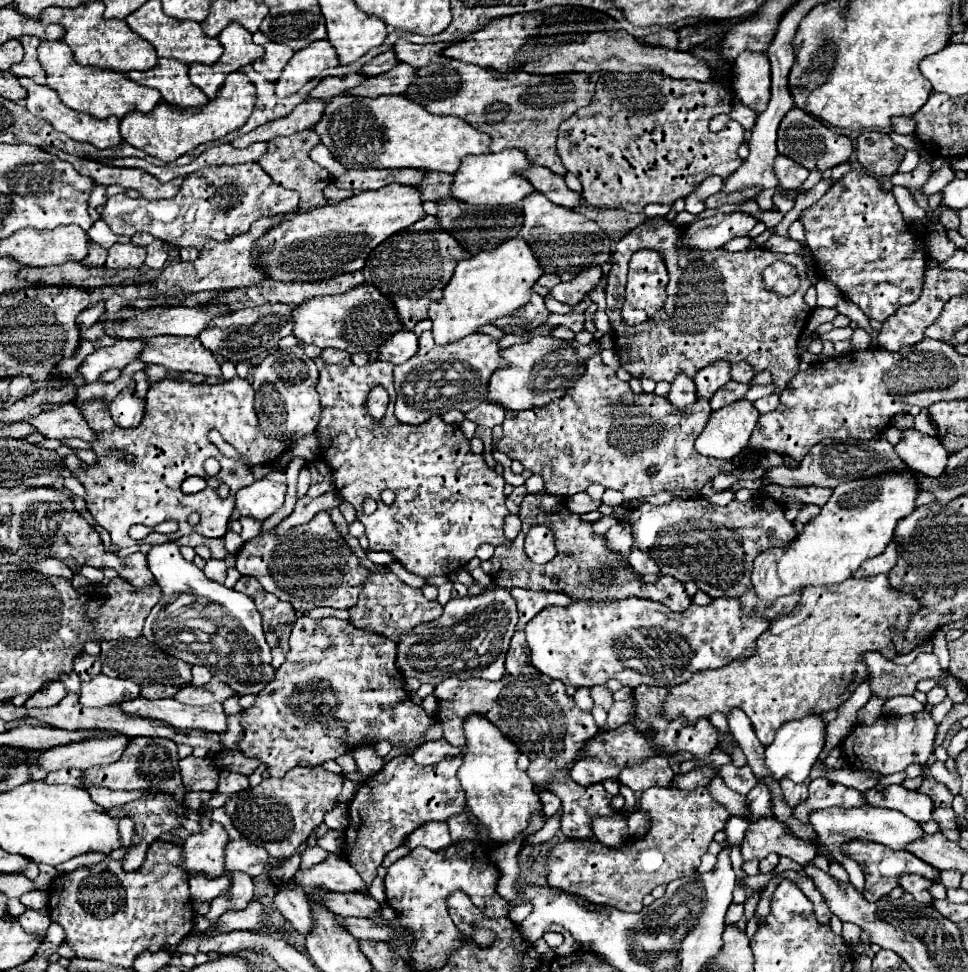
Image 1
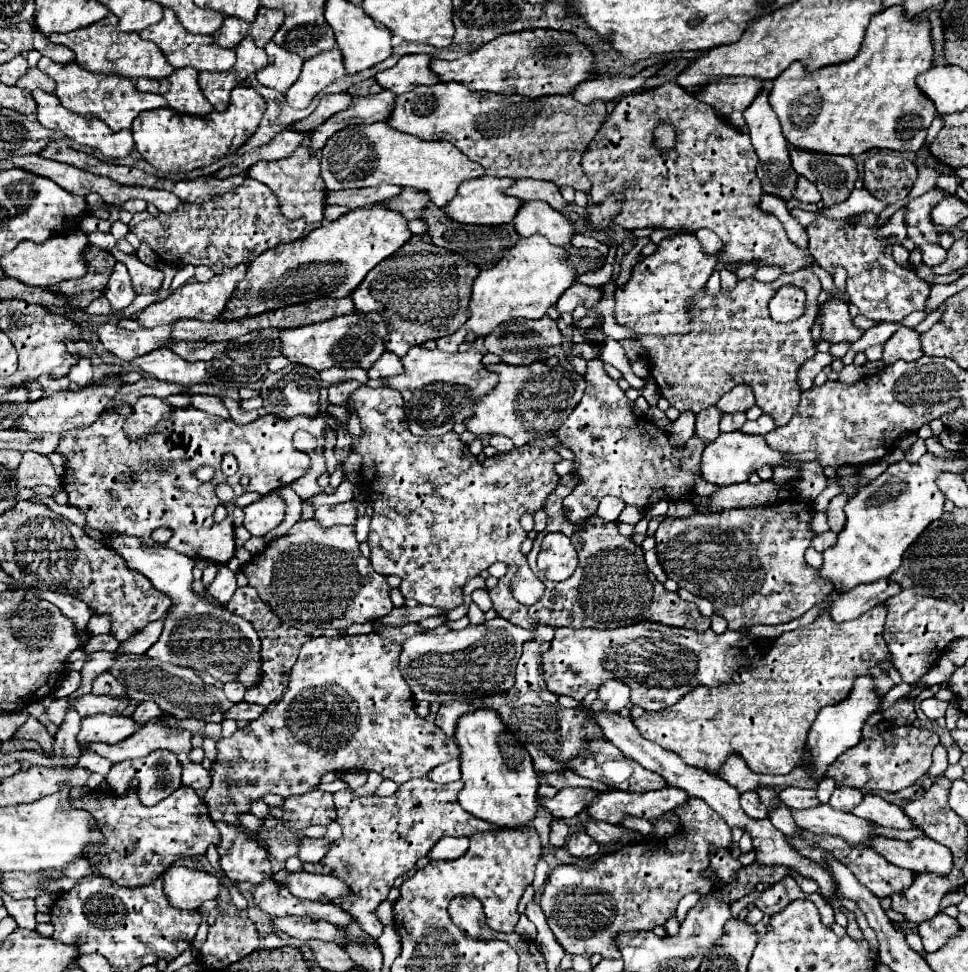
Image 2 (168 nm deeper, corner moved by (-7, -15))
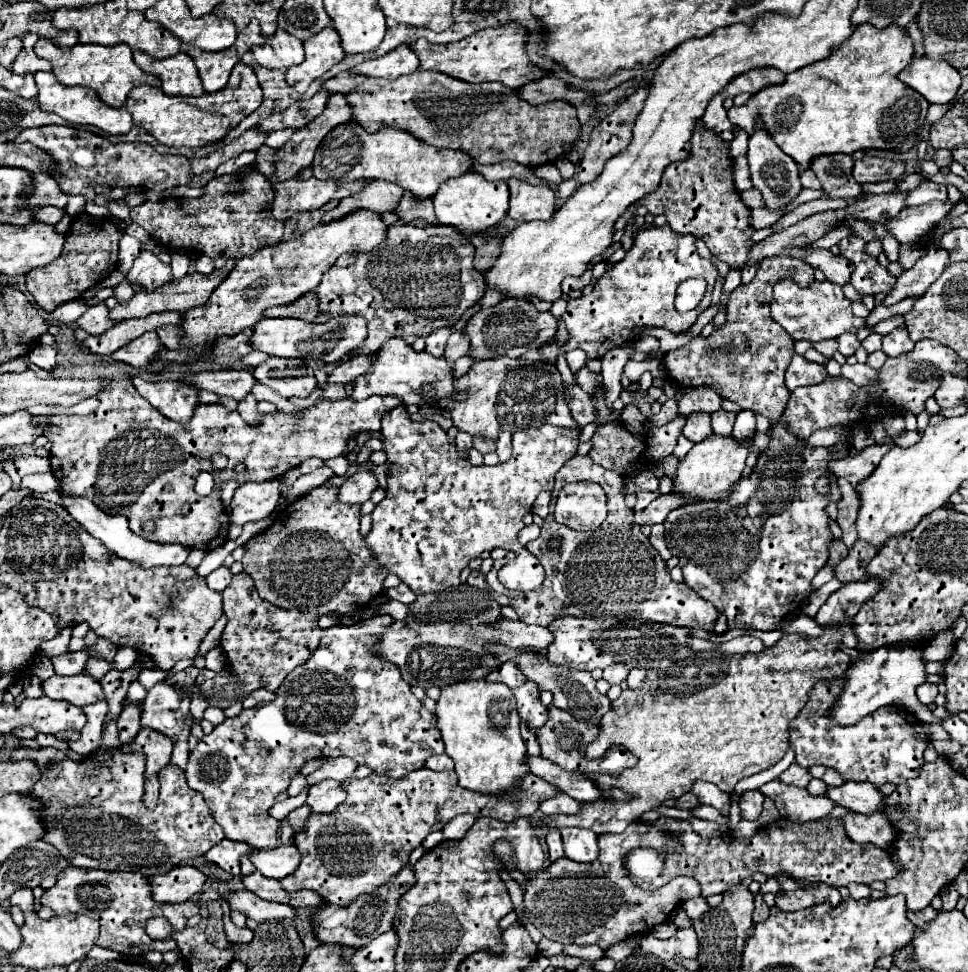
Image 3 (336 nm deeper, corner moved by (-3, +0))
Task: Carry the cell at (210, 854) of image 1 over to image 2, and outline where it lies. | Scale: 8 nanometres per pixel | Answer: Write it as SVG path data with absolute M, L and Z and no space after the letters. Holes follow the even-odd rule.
M175 865L165 871L163 889L173 907L199 909L203 901L219 897L221 883L209 873Z

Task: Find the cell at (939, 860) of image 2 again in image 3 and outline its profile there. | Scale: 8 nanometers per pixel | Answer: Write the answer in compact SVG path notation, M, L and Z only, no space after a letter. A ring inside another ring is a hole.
M881 812L877 814L851 814L843 818L845 832L853 842L873 842L875 846L883 850L891 850L891 844L895 844L897 828L883 816Z

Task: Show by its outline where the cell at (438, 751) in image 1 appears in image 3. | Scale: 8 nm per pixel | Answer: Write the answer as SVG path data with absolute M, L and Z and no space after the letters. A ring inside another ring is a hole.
M439 754L439 756L431 756L425 764L427 768L435 770L435 772L443 772L443 770L453 770L453 760L447 754Z

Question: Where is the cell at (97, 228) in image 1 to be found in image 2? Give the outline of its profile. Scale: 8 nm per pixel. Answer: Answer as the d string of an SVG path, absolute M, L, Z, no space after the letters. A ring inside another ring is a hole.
M123 263L115 265L115 271L109 278L107 287L104 289L104 295L109 299L113 311L125 309L135 299L137 293L131 287L131 279L127 273L127 267Z

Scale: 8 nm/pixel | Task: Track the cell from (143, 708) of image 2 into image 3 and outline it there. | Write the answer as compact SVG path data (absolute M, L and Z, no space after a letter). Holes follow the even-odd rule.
M127 704L123 712L117 718L117 728L119 728L119 740L121 744L127 744L135 738L135 732L139 732L141 716L141 704Z

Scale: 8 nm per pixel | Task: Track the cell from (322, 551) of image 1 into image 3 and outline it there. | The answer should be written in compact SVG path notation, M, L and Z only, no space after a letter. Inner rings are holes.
M319 486L309 494L295 500L285 514L281 514L271 528L253 536L247 542L247 552L243 556L243 570L255 580L259 596L279 608L311 612L317 616L323 614L349 614L363 610L377 594L381 594L383 580L389 574L373 558L371 550L365 546L363 536L359 534L359 504L341 504L337 502L337 488Z

